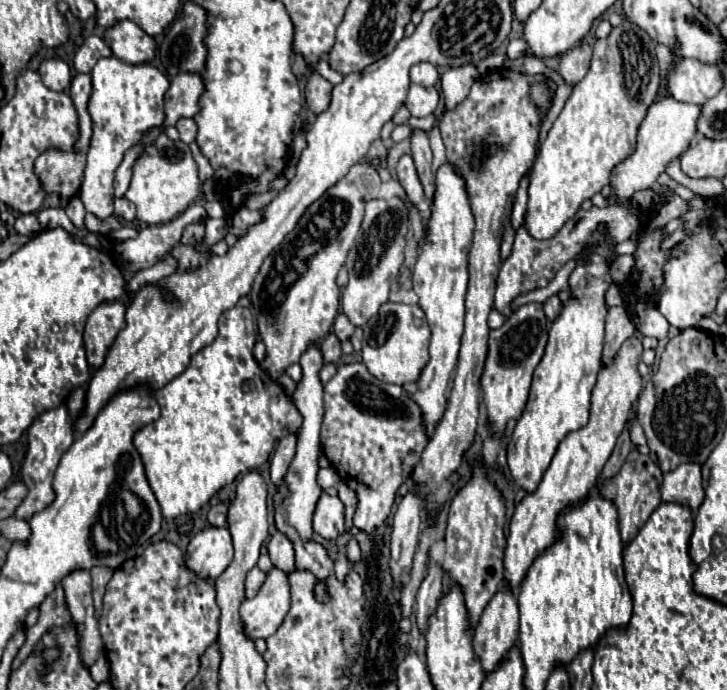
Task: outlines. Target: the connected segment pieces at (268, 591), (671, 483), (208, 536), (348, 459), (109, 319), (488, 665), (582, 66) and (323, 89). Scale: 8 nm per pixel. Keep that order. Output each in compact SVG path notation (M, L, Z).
M272 568L266 574L266 582L258 590L258 594L250 600L244 600L240 606L244 632L252 640L268 638L278 630L288 610L290 610L288 574L278 568Z
M694 462L680 464L672 472L664 474L662 502L680 502L696 512L702 498L704 498L704 488L702 488L700 464Z
M228 528L200 530L188 544L184 554L184 566L198 578L214 580L232 562L232 536Z
M362 362L342 364L334 378L326 382L324 390L326 414L322 422L322 452L328 458L330 466L338 472L338 476L342 476L342 480L358 496L356 512L352 518L354 526L370 534L384 524L392 510L400 484L412 476L416 464L420 462L420 454L430 440L424 430L424 416L410 392L406 392L402 386L382 382L376 376L368 374L368 368Z
M104 302L88 316L84 348L86 360L92 368L100 368L104 364L108 346L112 346L116 334L126 326L124 312L126 308L120 302Z
M504 580L500 584L500 588L496 590L496 594L490 598L490 602L484 606L484 610L480 614L480 620L474 628L474 650L476 650L476 656L482 662L484 674L488 674L496 668L496 664L516 644L516 640L518 640L518 602L516 602L514 590Z
M578 44L576 48L568 50L562 60L560 60L560 76L564 78L566 84L574 86L578 84L586 72L588 72L588 66L590 66L590 60L592 60L592 46L588 44Z
M310 66L310 76L308 76L308 84L306 84L304 92L306 92L308 110L312 110L314 114L320 114L322 110L328 108L332 84L328 80L324 80L318 72L314 72L314 66Z

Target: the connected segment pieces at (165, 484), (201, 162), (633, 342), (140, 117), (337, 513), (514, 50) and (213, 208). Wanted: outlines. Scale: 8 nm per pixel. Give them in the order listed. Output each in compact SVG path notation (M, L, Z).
M234 306L222 312L216 340L200 348L190 358L186 370L156 392L156 402L162 412L160 418L134 434L134 446L142 456L146 478L166 520L200 512L202 506L240 472L260 468L270 458L274 444L288 434L288 430L296 432L296 426L300 426L300 414L296 414L290 396L278 382L268 378L268 374L254 360L254 342L256 318L248 308Z
M194 142L190 144L190 148L192 148L192 156L194 156L194 160L196 160L198 168L200 168L200 178L202 178L202 180L212 178L212 166L210 166L210 162L200 154L200 150L198 150L198 146L196 146Z
M636 330L618 350L610 364L600 366L598 380L592 390L592 406L590 406L590 420L584 428L570 432L558 446L548 470L544 472L538 488L526 494L510 520L510 534L508 546L504 556L504 578L512 582L512 586L520 586L528 566L534 562L536 554L546 550L558 536L556 530L556 516L564 506L580 504L596 484L596 476L600 474L608 454L612 454L614 444L632 412L634 402L642 390L642 378L638 372L638 362L642 358L642 334Z
M114 56L100 58L90 72L92 76L92 96L88 102L88 112L92 116L92 138L86 154L84 180L80 186L80 200L84 202L86 212L96 214L98 218L108 218L114 214L114 172L122 162L122 156L128 148L138 144L144 134L164 122L164 94L170 86L168 78L154 68L152 64L126 64Z
M322 492L320 502L314 512L314 532L326 540L334 540L346 532L344 526L344 504L338 496L330 496Z
M510 40L510 44L508 44L508 58L520 58L520 56L524 56L528 52L528 44L526 44L526 40Z
M208 200L208 202L204 202L204 210L206 210L206 214L208 214L210 218L226 218L224 208L220 206L218 200Z

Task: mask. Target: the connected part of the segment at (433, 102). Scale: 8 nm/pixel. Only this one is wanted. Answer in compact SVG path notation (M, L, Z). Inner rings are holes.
M410 84L410 90L408 90L408 110L414 118L424 118L424 116L430 116L436 106L438 106L438 92L436 88L424 88L424 86L416 86L416 84Z

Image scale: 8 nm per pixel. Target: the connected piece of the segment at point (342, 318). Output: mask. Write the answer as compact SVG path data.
M338 314L336 322L334 322L334 334L344 342L354 334L354 324L348 320L346 314Z

